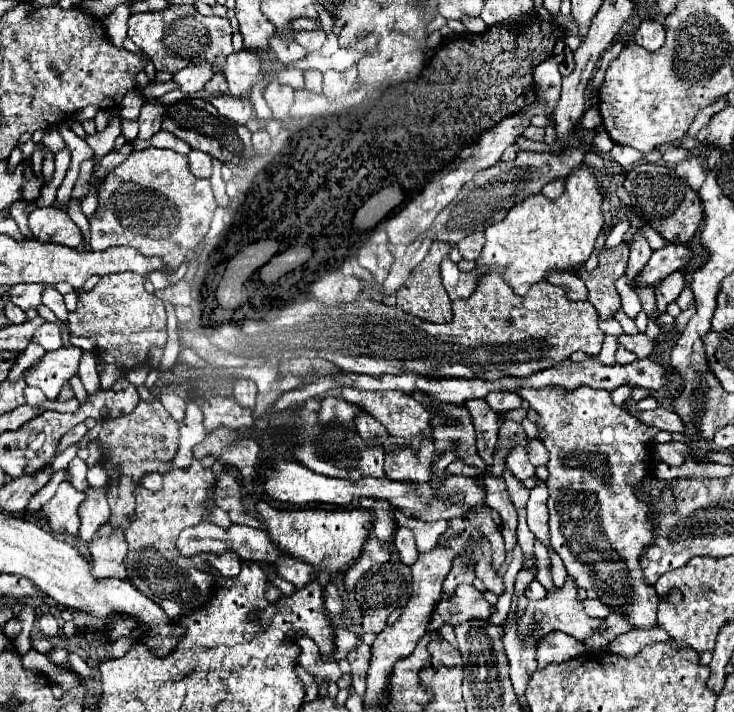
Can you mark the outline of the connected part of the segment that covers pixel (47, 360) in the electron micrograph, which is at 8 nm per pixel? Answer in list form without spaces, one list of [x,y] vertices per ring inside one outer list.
[[[76,346],[46,352],[24,372],[24,380],[28,386],[40,388],[48,400],[56,400],[62,386],[78,372],[80,356],[82,348]]]

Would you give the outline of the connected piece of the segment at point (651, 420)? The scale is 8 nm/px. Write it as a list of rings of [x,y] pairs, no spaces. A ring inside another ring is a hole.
[[[656,408],[656,410],[650,410],[650,412],[640,412],[638,420],[648,424],[648,426],[656,426],[660,430],[666,430],[666,432],[682,432],[682,428],[684,428],[684,424],[676,416],[676,412],[666,410],[666,408]]]

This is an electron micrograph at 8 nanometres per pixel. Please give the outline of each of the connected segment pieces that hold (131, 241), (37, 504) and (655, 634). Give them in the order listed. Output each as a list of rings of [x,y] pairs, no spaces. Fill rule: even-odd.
[[[146,148],[142,152],[130,152],[128,158],[106,174],[98,188],[98,210],[90,218],[90,250],[106,250],[114,244],[130,246],[144,256],[158,256],[166,264],[168,274],[174,274],[180,264],[188,258],[190,250],[208,232],[216,198],[210,188],[208,178],[198,178],[190,172],[188,158],[174,150]]]
[[[60,470],[60,472],[56,472],[52,478],[50,478],[50,482],[42,488],[42,490],[38,490],[32,498],[30,498],[30,504],[28,504],[28,512],[38,512],[52,496],[54,496],[54,492],[56,492],[56,488],[58,488],[58,484],[64,480],[64,472]]]
[[[662,628],[630,630],[630,632],[614,638],[614,642],[610,642],[610,646],[606,650],[610,650],[612,654],[618,654],[618,656],[634,656],[634,654],[638,654],[638,650],[642,650],[642,646],[648,646],[654,642],[664,642],[664,640],[666,640],[666,632]]]

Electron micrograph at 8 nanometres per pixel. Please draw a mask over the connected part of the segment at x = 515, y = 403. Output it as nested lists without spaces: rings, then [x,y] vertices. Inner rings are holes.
[[[494,392],[486,396],[486,402],[492,410],[516,410],[522,404],[522,398],[518,398],[516,392]]]

